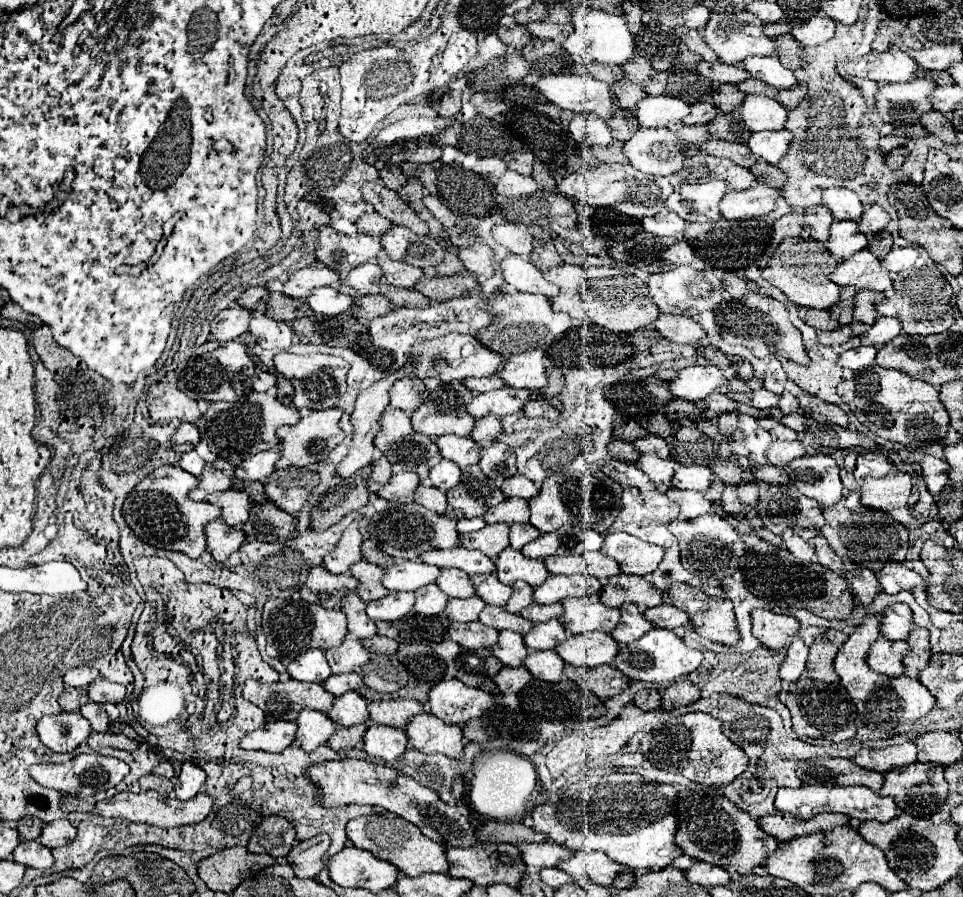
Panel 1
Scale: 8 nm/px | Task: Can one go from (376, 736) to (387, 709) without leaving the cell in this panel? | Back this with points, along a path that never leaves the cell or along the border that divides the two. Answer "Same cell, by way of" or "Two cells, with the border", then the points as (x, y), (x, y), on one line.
Two cells, with the border (370, 723), (393, 726), (394, 728), (399, 729), (405, 729)

